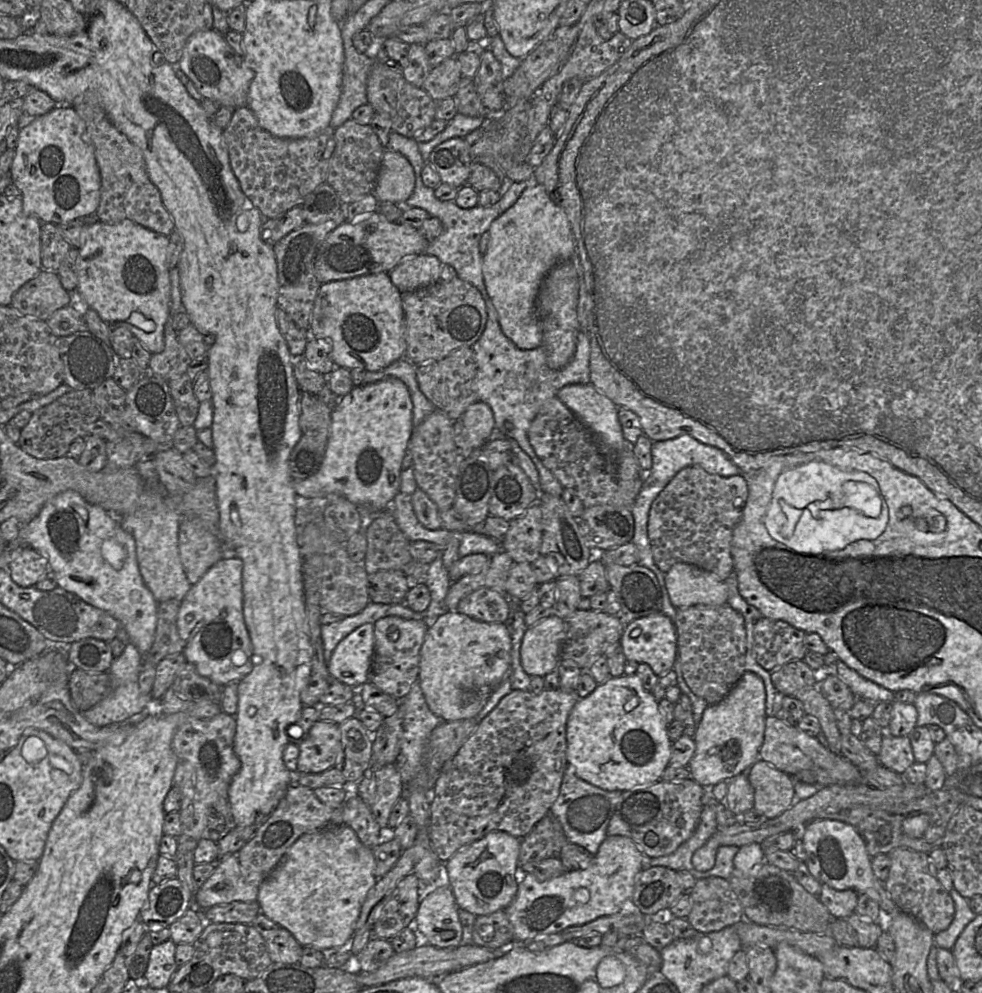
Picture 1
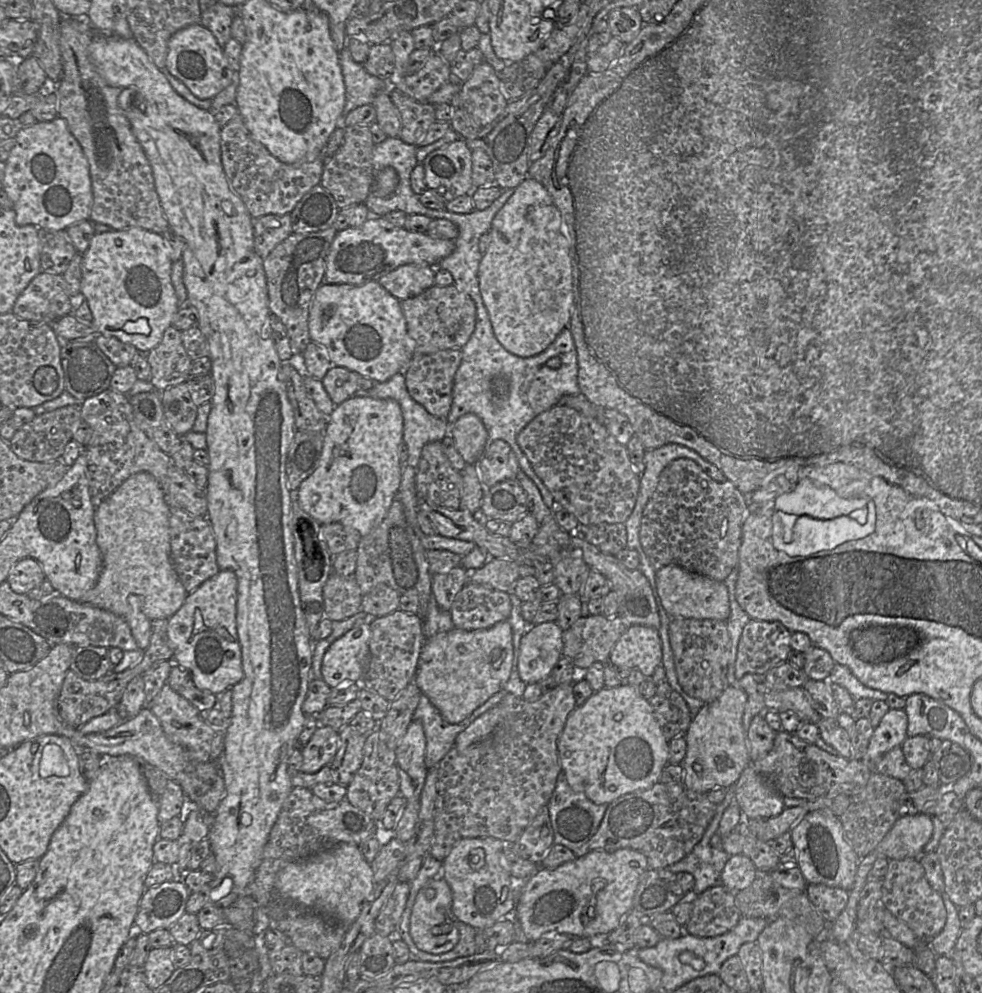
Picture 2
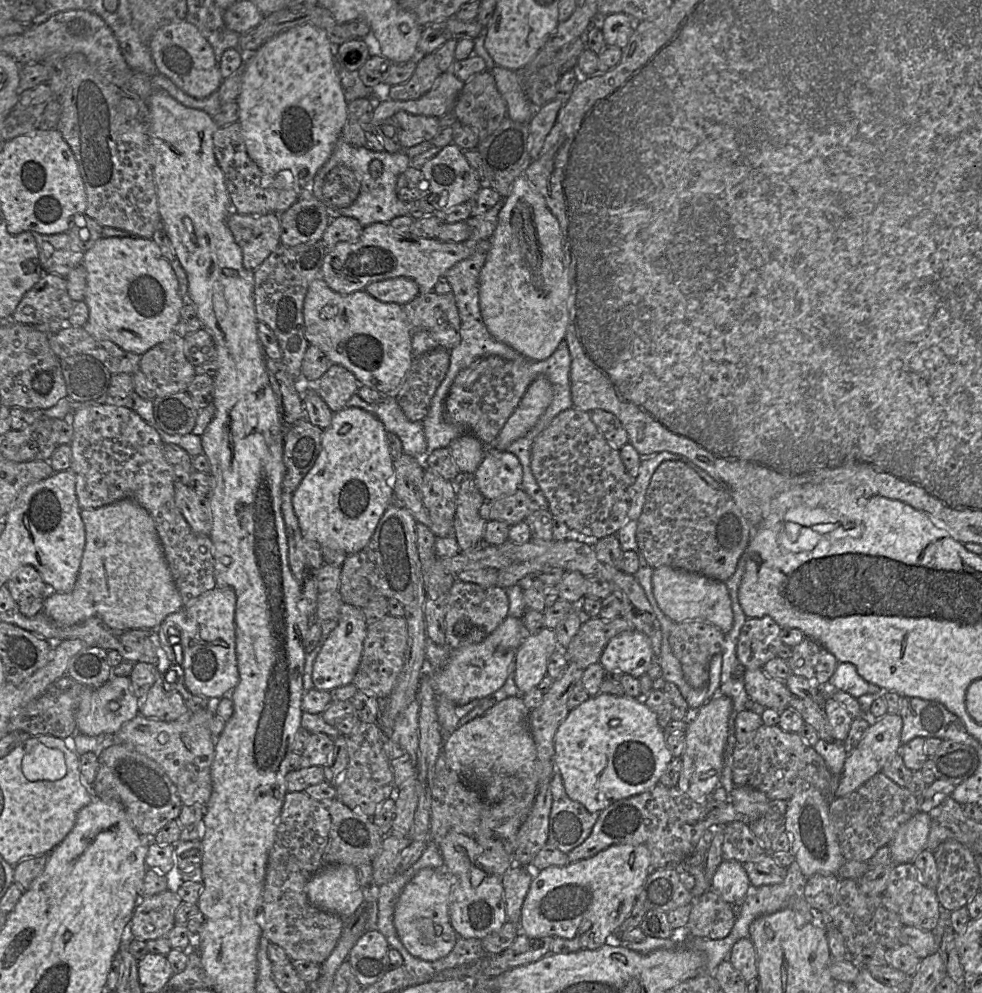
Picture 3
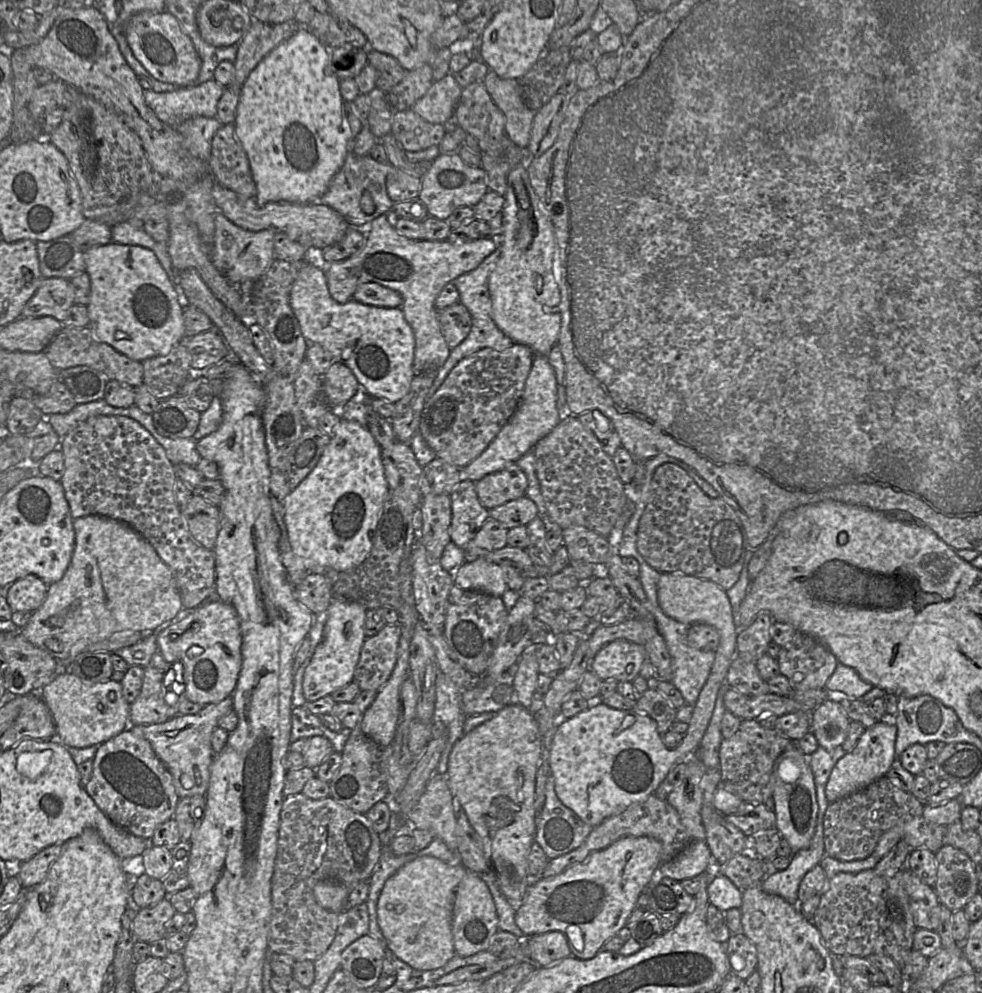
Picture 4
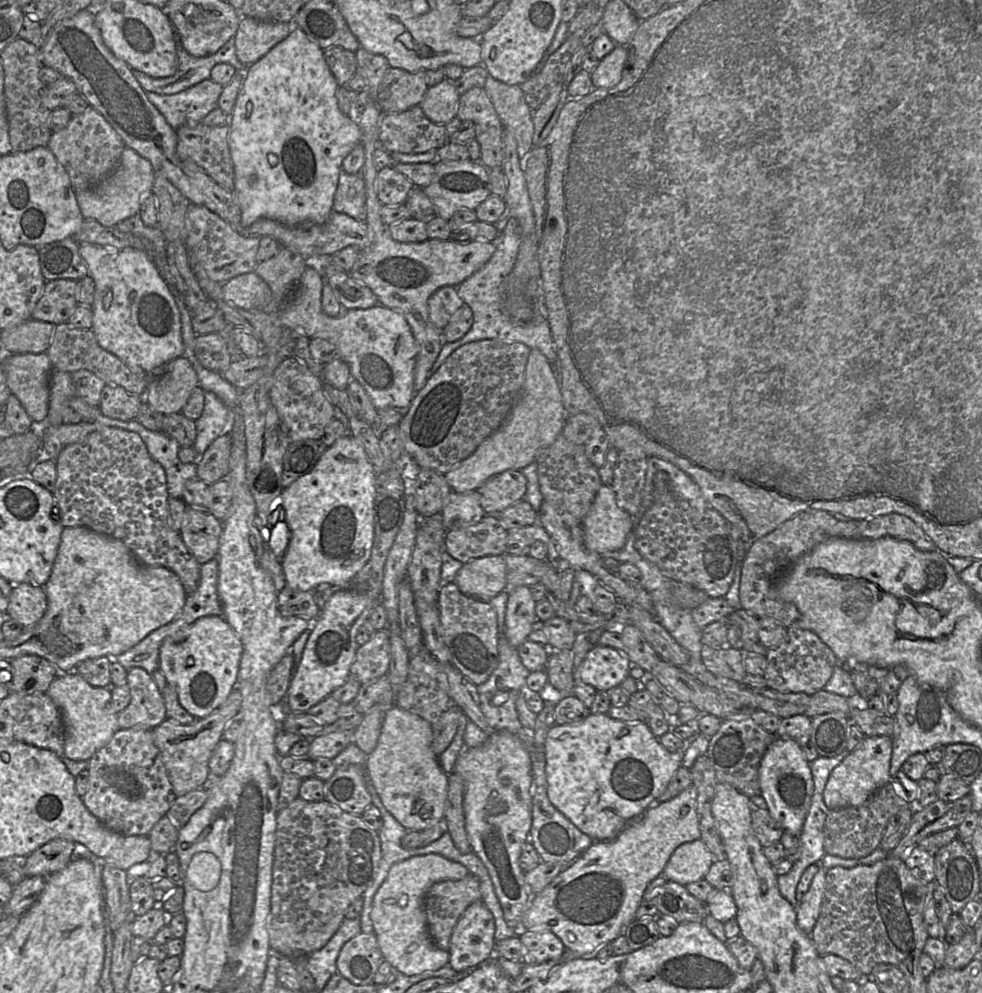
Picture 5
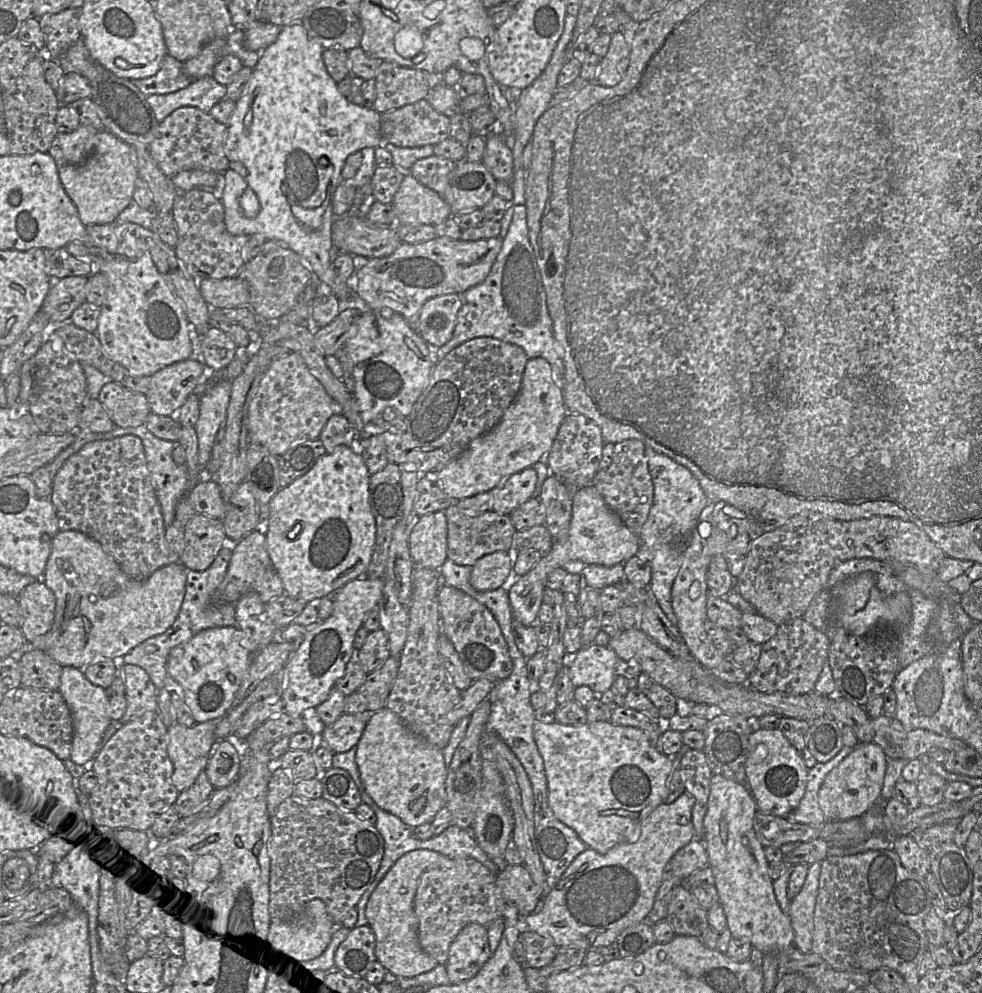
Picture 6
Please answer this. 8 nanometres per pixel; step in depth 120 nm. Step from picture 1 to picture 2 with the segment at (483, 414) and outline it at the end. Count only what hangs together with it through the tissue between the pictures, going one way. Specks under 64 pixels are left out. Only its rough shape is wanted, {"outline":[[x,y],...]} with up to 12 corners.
{"outline":[[466,413],[450,434],[467,464],[490,442],[482,420]]}

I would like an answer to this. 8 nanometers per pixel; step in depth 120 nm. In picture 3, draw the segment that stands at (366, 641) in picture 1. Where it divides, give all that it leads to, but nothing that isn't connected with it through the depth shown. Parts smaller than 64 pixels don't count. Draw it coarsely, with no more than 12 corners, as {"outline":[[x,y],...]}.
{"outline":[[343,605],[313,664],[314,688],[352,683],[368,625]]}

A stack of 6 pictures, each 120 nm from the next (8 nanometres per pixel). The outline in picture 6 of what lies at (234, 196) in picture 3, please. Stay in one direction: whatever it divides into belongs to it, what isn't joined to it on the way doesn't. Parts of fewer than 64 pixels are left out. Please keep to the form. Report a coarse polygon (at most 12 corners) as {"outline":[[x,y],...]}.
{"outline":[[195,107],[159,123],[148,150],[168,177],[224,174],[227,125]]}

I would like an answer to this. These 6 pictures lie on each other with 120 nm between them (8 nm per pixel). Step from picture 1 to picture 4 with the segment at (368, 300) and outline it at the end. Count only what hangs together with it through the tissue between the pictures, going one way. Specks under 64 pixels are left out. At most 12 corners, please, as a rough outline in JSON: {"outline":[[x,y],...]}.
{"outline":[[303,262],[290,305],[307,342],[371,398],[396,403],[414,377],[400,307],[338,303]]}

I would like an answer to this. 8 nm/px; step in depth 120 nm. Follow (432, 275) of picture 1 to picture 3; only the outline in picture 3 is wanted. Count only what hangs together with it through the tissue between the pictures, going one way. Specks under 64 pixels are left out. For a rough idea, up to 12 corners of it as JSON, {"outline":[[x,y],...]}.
{"outline":[[409,277],[368,284],[375,299],[404,305],[419,294]]}

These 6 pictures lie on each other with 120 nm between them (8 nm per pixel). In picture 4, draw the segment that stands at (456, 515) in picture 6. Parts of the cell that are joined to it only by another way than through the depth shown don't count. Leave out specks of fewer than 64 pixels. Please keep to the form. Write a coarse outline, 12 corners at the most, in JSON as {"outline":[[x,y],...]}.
{"outline":[[489,518],[465,546],[476,559],[507,545],[508,529]]}

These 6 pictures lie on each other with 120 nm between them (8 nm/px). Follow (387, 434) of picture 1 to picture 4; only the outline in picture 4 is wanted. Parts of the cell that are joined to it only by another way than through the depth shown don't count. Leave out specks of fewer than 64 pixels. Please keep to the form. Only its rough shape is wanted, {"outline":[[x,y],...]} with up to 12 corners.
{"outline":[[341,418],[284,499],[302,570],[368,557],[389,491],[382,447]]}

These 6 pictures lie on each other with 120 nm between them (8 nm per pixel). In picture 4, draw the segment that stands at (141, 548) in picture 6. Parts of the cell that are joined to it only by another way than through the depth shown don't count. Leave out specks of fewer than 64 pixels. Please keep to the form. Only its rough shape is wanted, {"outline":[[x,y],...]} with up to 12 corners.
{"outline":[[92,416],[62,438],[73,519],[129,525],[183,608],[216,597],[165,449],[136,420]]}

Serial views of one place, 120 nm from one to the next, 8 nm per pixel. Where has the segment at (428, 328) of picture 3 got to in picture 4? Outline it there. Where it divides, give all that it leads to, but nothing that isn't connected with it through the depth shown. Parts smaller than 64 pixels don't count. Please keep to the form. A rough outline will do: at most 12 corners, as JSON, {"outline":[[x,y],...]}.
{"outline":[[461,302],[437,310],[450,349],[471,330],[471,314]]}

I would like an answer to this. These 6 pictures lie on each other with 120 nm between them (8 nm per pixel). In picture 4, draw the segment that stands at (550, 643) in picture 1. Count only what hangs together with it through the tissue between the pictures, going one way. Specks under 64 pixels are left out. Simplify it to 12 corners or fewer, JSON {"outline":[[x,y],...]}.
{"outline":[[530,644],[522,652],[513,686],[519,704],[529,709],[539,664]]}

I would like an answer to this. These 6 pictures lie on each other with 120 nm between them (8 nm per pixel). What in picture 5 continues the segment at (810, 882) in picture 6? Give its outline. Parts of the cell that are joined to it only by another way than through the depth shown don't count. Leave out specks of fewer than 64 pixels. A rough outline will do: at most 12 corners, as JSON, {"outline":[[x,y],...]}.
{"outline":[[819,868],[795,907],[797,926],[811,935],[820,914],[826,871]]}

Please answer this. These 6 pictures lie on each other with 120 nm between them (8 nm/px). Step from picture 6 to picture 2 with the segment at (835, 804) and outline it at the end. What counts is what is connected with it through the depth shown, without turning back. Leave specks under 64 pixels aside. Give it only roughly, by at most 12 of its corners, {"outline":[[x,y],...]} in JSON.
{"outline":[[890,709],[875,727],[862,761],[874,772],[907,738],[904,709]]}

